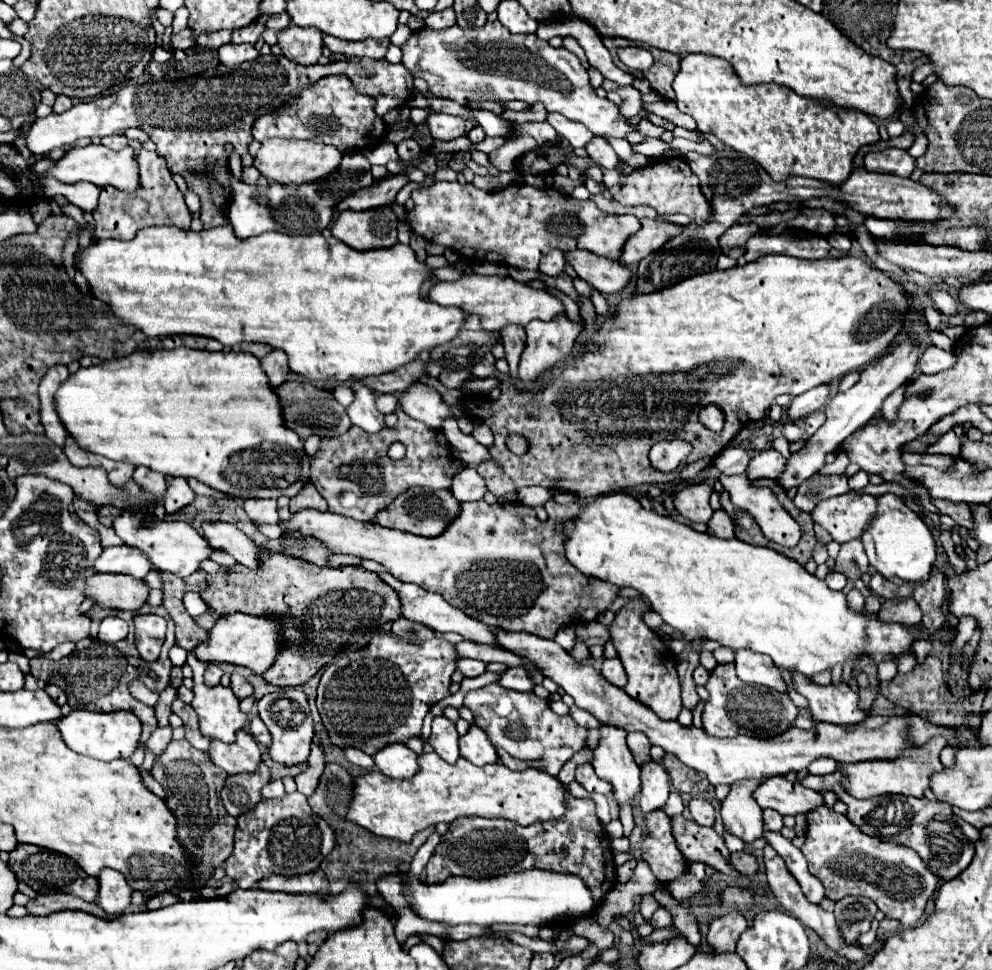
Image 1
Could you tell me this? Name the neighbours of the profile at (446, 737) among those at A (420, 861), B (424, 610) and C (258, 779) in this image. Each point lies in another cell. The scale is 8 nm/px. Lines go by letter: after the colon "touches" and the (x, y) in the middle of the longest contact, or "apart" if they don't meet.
A: apart
B: apart
C: apart

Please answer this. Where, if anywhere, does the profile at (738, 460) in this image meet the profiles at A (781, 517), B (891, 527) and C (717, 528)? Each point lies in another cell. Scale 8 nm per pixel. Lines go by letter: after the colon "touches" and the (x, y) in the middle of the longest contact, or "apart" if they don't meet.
A: touches (732, 475)
B: apart
C: apart

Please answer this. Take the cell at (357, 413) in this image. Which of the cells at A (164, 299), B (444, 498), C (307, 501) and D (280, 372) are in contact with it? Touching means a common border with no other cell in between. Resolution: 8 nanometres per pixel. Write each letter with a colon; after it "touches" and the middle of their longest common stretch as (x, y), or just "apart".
A: touches (354, 379)
B: apart
C: apart
D: apart

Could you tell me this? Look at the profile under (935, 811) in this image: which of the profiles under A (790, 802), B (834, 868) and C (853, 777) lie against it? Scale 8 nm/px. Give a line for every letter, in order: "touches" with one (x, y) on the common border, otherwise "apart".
A: touches (809, 788)
B: touches (894, 843)
C: touches (855, 796)

